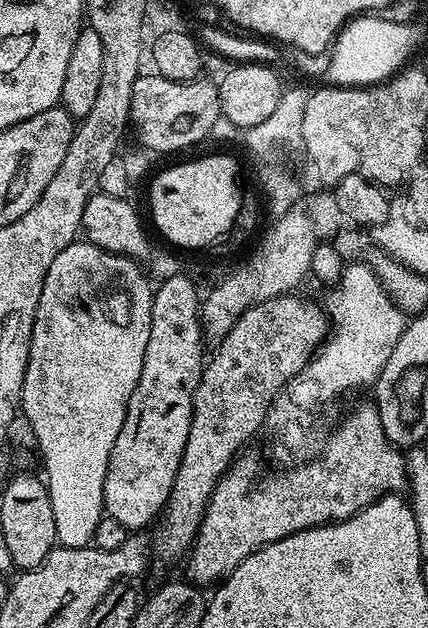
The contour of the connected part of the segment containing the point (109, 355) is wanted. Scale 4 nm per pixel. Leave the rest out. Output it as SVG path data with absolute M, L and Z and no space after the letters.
M77 240L72 242L58 256L54 256L54 264L50 264L46 280L42 284L42 296L38 300L38 312L34 316L34 328L30 340L30 356L24 373L24 383L20 393L20 410L22 418L28 421L32 434L36 437L36 446L40 449L40 458L44 461L44 474L50 504L54 508L54 528L56 541L61 546L87 546L96 537L96 529L101 518L105 517L104 481L106 468L110 460L110 452L114 448L114 440L118 440L118 432L122 432L122 420L126 420L126 408L130 404L130 396L138 384L138 376L142 376L142 360L146 356L146 343L150 341L150 320L152 319L153 283L148 283L146 275L140 271L141 263L123 254L111 254L109 250L98 248L93 242Z

